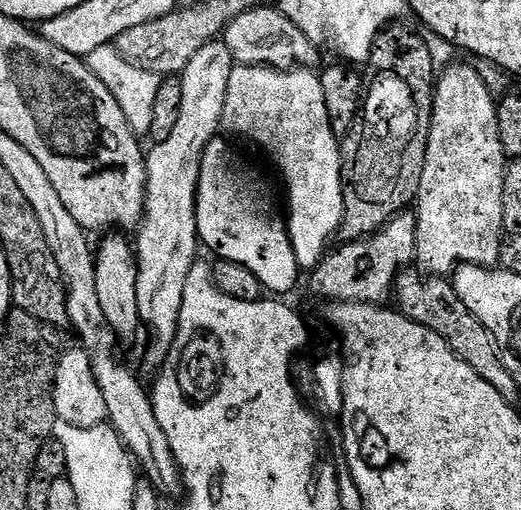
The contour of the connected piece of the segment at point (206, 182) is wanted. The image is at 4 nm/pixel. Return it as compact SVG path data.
M216 138L205 146L205 154L201 158L201 178L197 186L197 230L202 247L212 252L212 257L229 262L237 262L257 274L264 289L276 297L286 297L286 292L295 288L301 269L295 261L291 239L282 215L274 216L267 204L259 204L259 188L255 180L247 172L238 172L235 168L223 168L227 164L227 144L222 138Z

